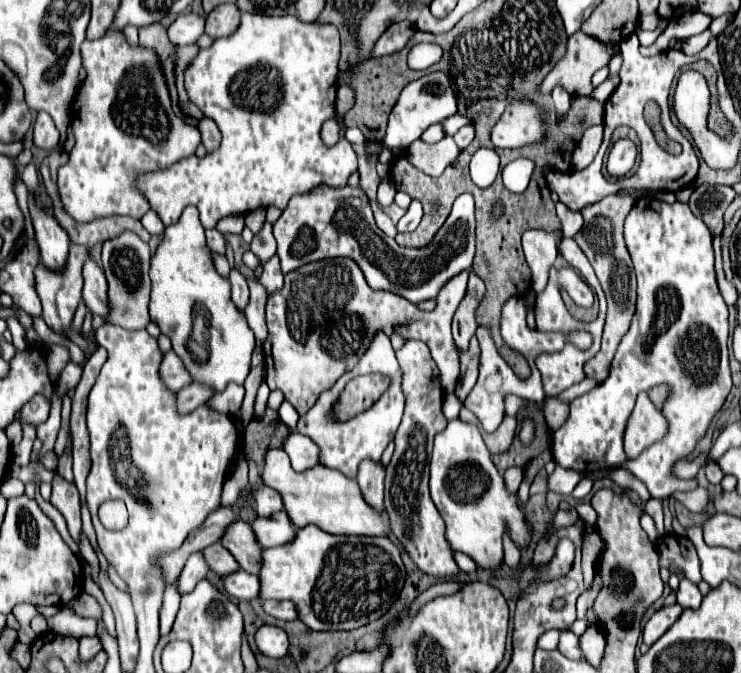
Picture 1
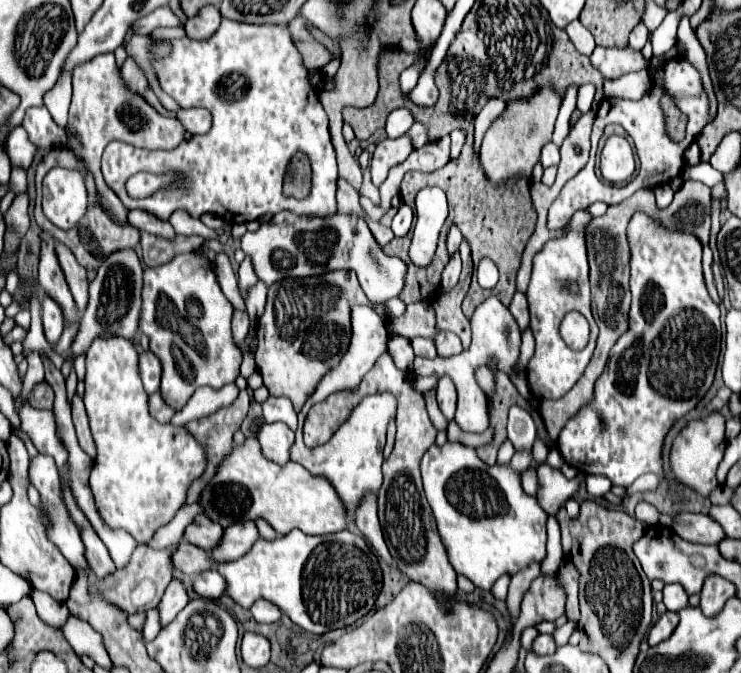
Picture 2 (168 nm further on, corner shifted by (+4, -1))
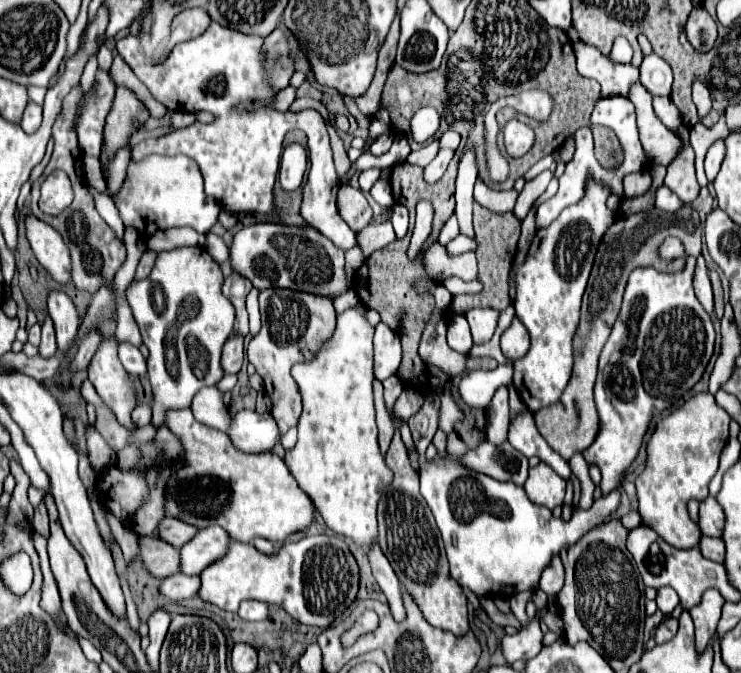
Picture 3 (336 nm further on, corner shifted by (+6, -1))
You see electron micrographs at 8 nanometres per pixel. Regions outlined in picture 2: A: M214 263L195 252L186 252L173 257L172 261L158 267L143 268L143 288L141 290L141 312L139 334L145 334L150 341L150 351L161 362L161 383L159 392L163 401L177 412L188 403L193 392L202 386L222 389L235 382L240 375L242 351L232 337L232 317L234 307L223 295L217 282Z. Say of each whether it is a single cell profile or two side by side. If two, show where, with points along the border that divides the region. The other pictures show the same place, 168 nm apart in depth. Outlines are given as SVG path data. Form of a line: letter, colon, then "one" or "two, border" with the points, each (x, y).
A: one

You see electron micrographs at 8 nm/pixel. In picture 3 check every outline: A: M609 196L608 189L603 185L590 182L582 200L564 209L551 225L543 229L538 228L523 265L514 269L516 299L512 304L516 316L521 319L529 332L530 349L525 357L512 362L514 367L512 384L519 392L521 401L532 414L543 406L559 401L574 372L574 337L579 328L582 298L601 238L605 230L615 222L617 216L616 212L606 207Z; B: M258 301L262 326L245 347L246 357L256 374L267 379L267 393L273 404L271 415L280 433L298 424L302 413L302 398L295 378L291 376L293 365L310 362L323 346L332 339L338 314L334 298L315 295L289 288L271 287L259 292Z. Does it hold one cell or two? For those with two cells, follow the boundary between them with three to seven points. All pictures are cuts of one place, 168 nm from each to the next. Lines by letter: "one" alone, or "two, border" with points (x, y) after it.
A: one
B: one

